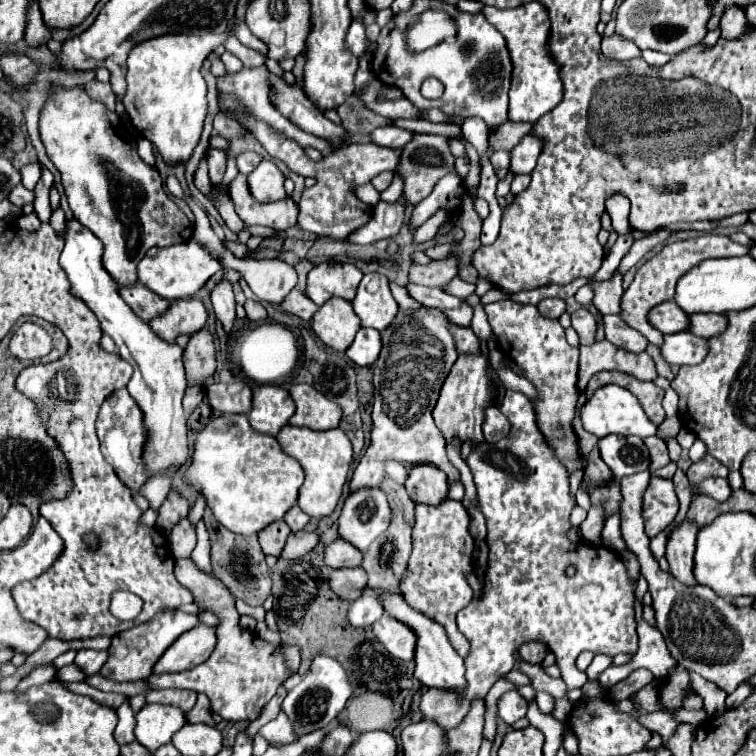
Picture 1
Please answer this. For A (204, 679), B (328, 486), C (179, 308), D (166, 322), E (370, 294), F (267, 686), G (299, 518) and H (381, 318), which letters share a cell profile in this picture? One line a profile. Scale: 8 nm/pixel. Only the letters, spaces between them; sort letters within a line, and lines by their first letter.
A F
B
C D
E H
G

